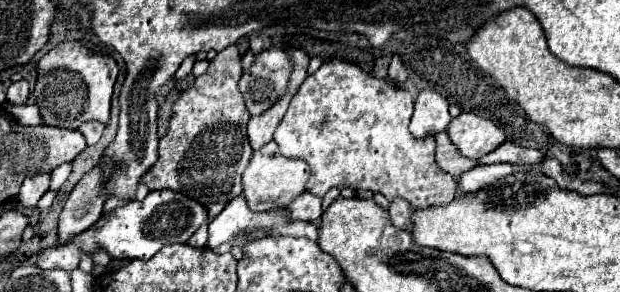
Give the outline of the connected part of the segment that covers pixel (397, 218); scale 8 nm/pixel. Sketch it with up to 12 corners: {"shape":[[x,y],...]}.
{"shape":[[394,199],[390,213],[394,227],[410,229],[414,207]]}

